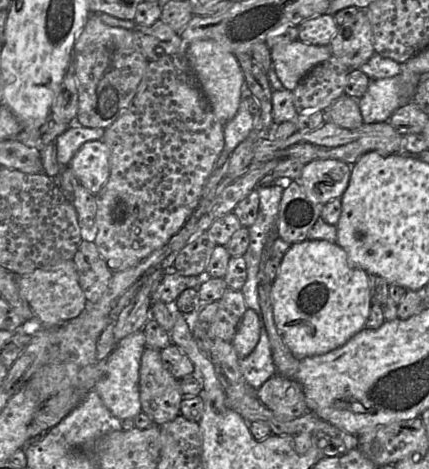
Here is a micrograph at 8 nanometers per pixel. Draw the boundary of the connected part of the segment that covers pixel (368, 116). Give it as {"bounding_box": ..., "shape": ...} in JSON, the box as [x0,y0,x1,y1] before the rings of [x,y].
{"bounding_box":[358,76,406,123],"shape":[[[399,76],[371,80],[358,102],[363,123],[388,121],[397,108],[406,104]]]}

